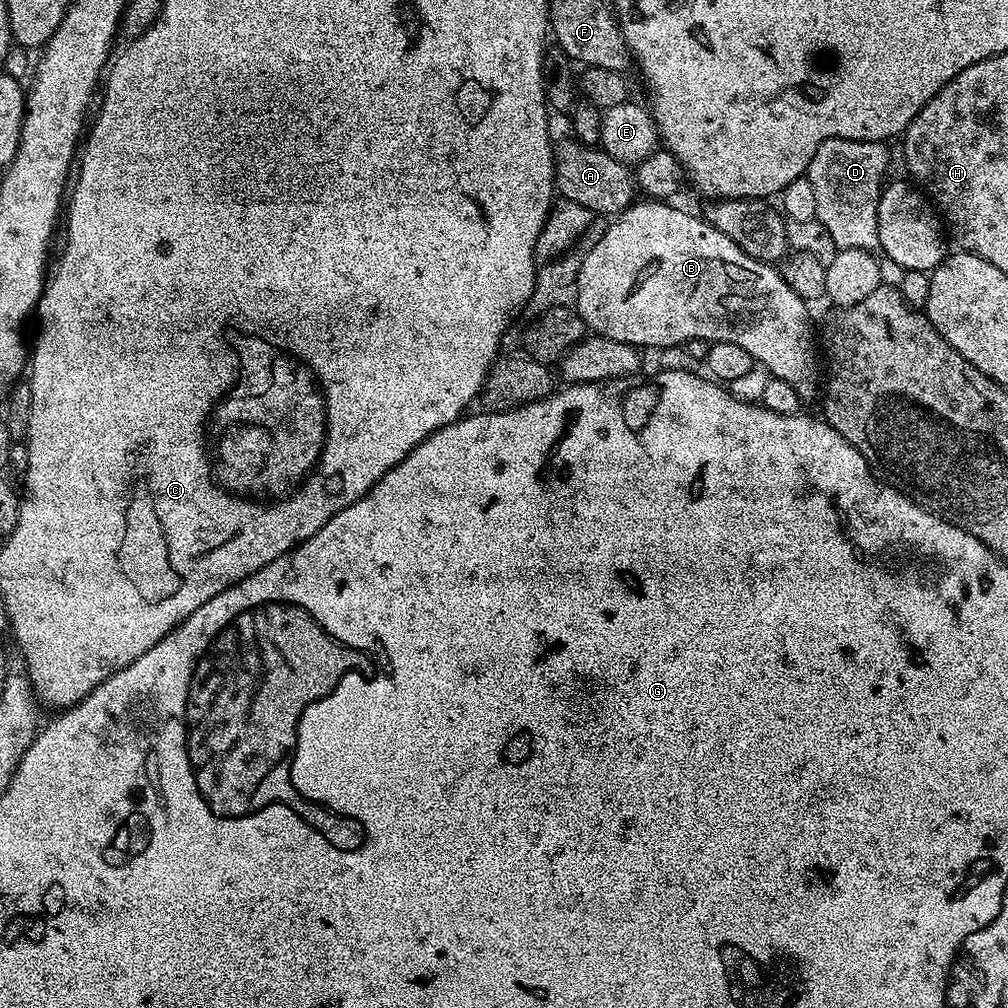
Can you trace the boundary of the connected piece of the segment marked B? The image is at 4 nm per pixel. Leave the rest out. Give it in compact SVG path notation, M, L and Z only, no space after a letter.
M644 198L641 201L641 204L639 202L629 204L623 212L613 219L616 221L612 225L609 223L605 227L602 242L592 244L589 247L590 250L587 249L584 252L584 260L580 263L580 273L576 283L574 310L582 318L585 329L598 336L614 338L614 342L626 342L637 350L644 350L644 347L672 348L675 344L686 343L687 340L708 340L707 342L712 344L734 342L734 346L742 346L742 350L746 350L746 354L750 354L759 367L767 368L769 377L777 376L790 382L790 386L794 386L798 390L801 398L808 398L815 388L817 391L818 384L815 384L816 356L812 353L812 324L808 321L809 305L798 294L794 294L794 290L790 290L790 286L786 286L779 271L771 263L747 256L733 240L726 238L726 234L722 234L699 215L696 217L691 216L688 212L679 212L678 209L671 208L673 205L668 202L651 198Z

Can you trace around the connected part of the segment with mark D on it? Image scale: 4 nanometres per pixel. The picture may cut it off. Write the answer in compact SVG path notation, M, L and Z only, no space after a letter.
M828 139L815 151L806 173L815 195L815 219L830 232L837 249L879 249L877 206L887 175L888 151L883 141L852 139Z

